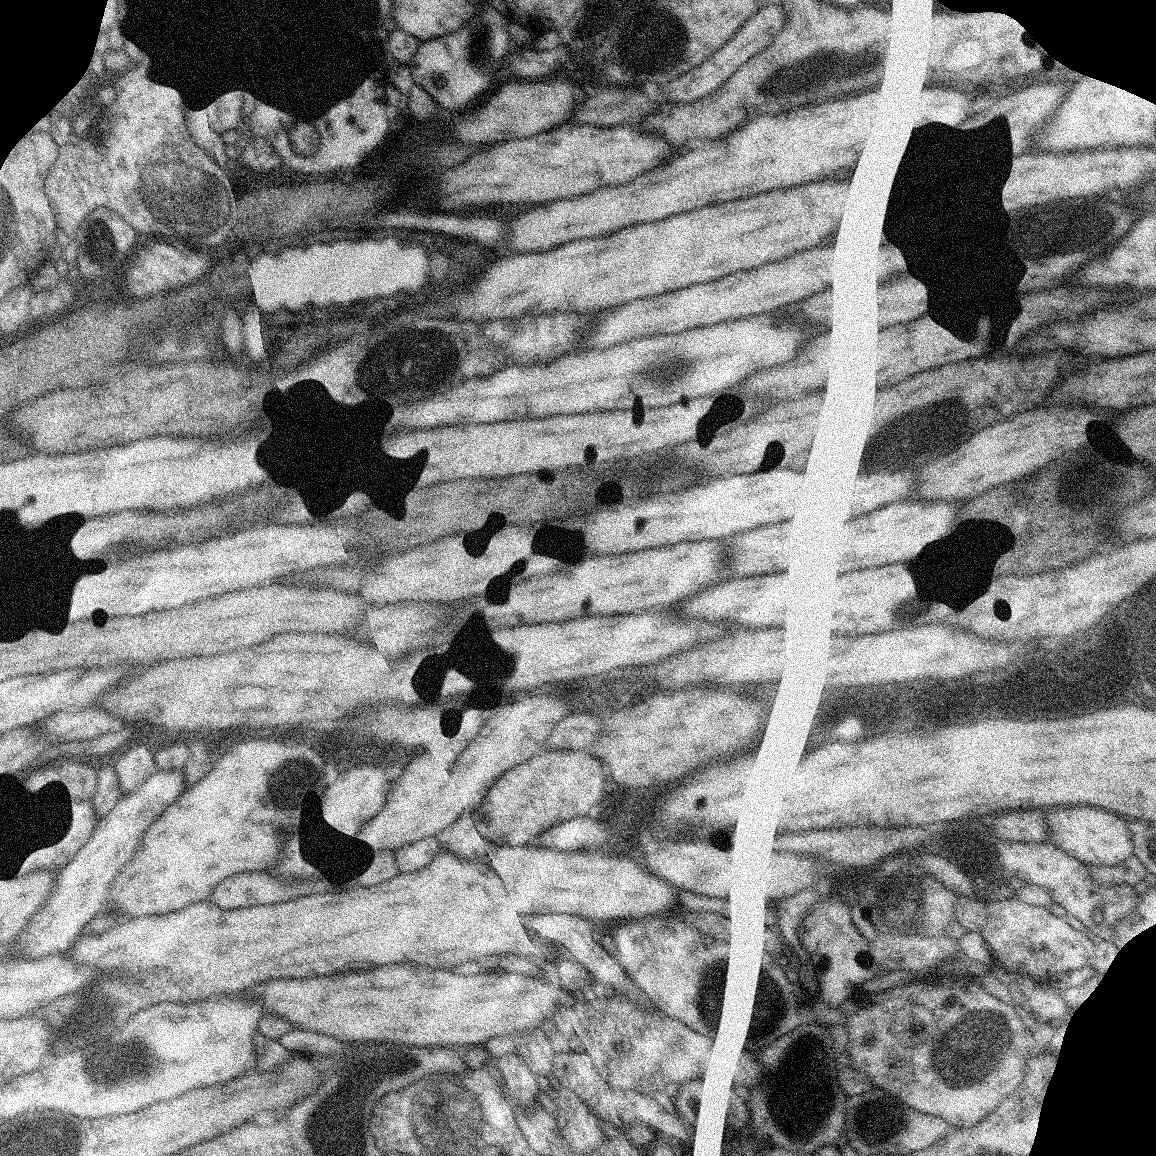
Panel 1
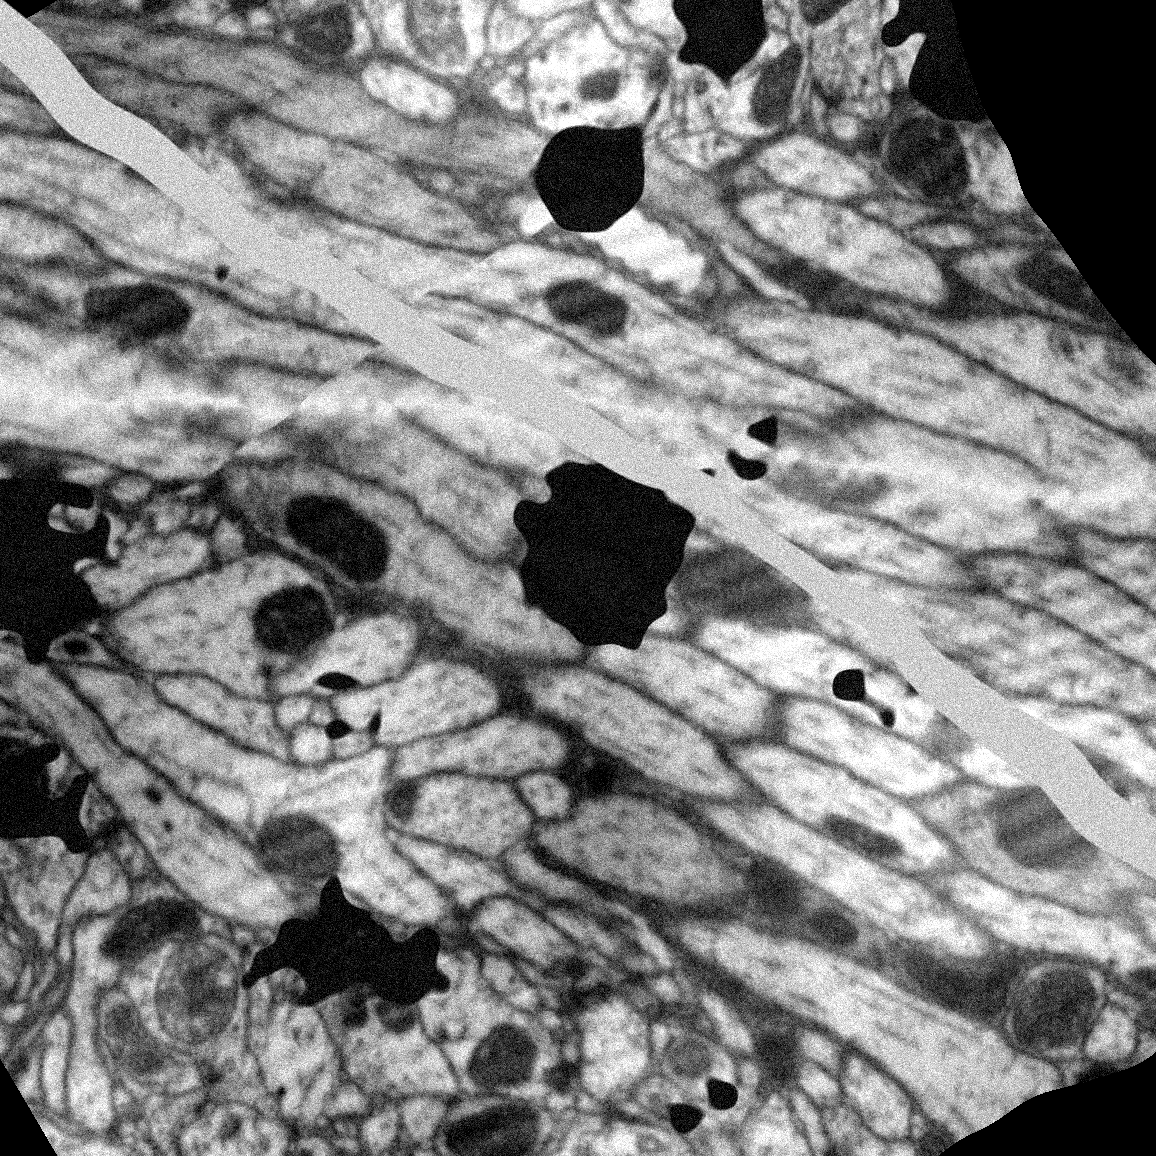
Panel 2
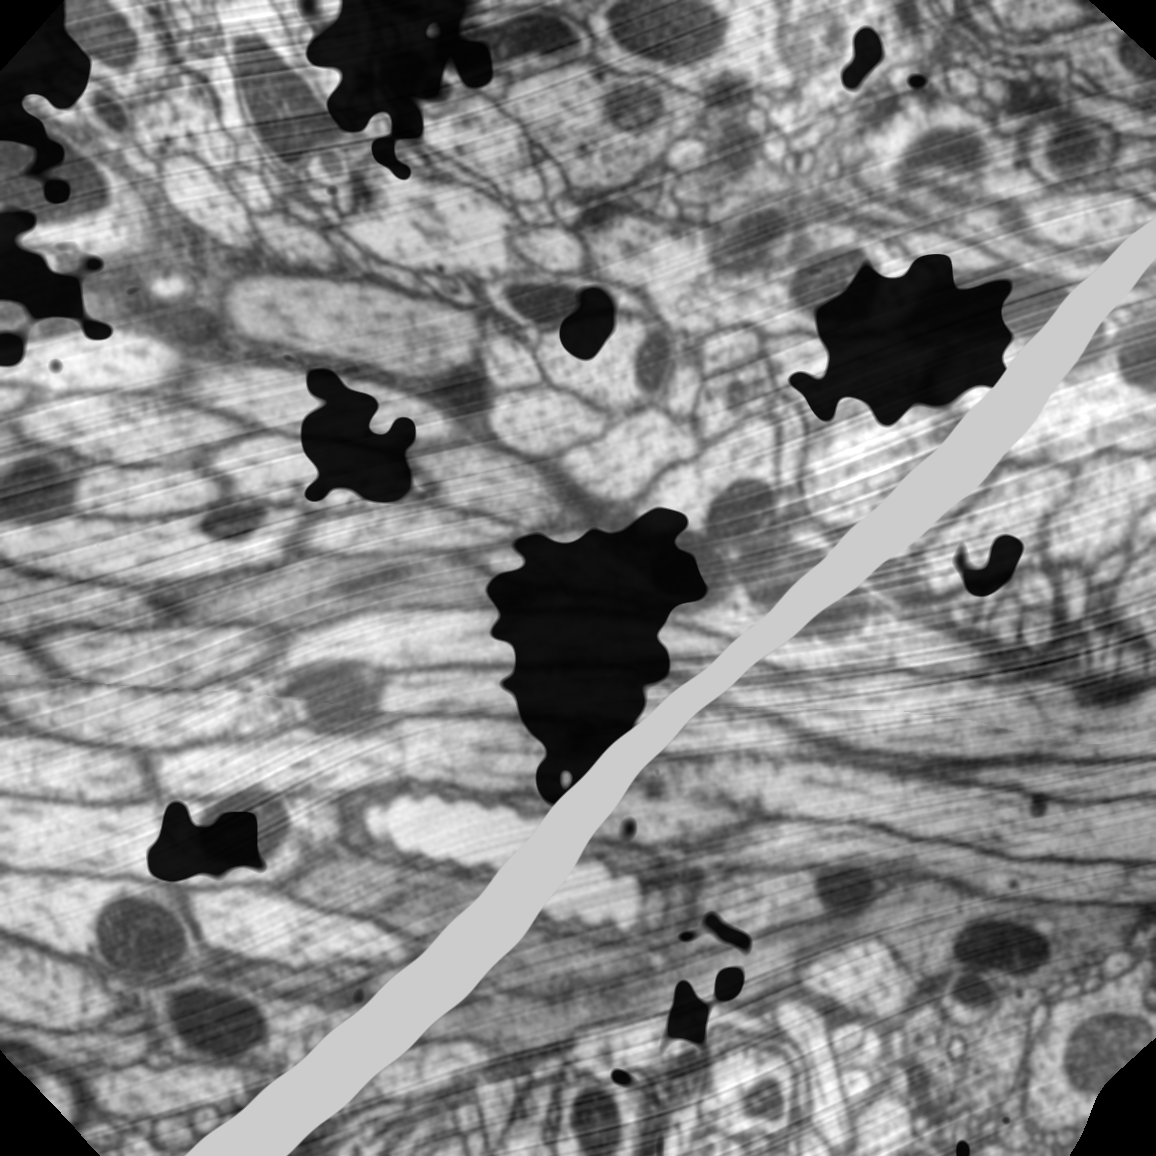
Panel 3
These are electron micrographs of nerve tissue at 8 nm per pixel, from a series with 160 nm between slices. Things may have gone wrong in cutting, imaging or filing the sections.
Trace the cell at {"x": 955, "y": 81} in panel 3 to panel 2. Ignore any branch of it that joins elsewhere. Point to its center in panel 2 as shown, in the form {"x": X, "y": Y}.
{"x": 157, "y": 910}

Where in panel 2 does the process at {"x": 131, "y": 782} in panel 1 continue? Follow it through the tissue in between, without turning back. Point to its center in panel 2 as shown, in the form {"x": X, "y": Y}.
{"x": 170, "y": 514}

